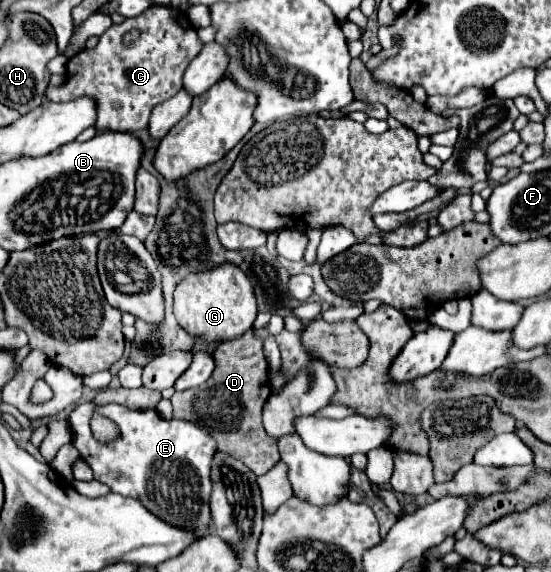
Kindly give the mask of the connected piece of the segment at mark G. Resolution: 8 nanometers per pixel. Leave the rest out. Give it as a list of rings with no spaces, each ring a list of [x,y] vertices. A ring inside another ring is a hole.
[[[223,262],[221,266],[213,266],[211,270],[187,274],[173,292],[173,312],[177,322],[189,334],[203,338],[205,342],[225,342],[239,338],[247,330],[251,330],[257,316],[255,292],[247,274],[239,266]]]

